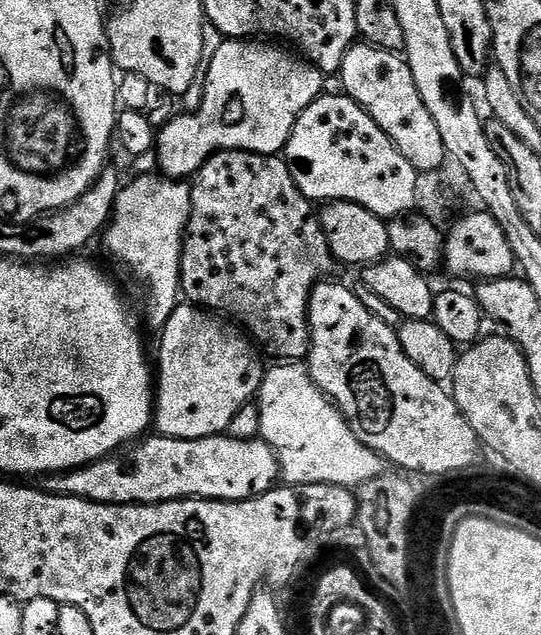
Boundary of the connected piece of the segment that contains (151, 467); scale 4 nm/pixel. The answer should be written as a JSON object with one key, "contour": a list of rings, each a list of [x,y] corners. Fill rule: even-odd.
{"contour":[[[215,434],[212,438],[164,438],[162,436],[144,437],[134,444],[103,458],[100,462],[91,462],[88,466],[81,466],[78,470],[69,470],[62,474],[53,474],[46,479],[46,493],[64,494],[70,498],[87,498],[90,502],[104,502],[110,506],[155,506],[159,502],[177,502],[181,498],[205,498],[213,502],[244,502],[250,498],[261,496],[265,492],[276,489],[280,481],[279,461],[268,442],[262,440],[249,441],[247,439],[235,439],[223,434]]]}

